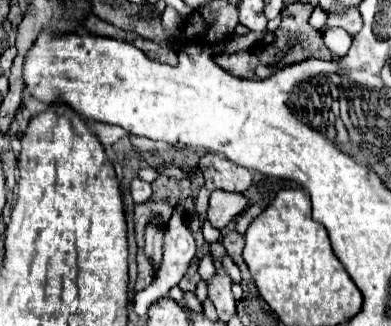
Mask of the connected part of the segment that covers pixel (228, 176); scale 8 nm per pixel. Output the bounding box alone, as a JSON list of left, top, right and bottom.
[196,154,252,214]

